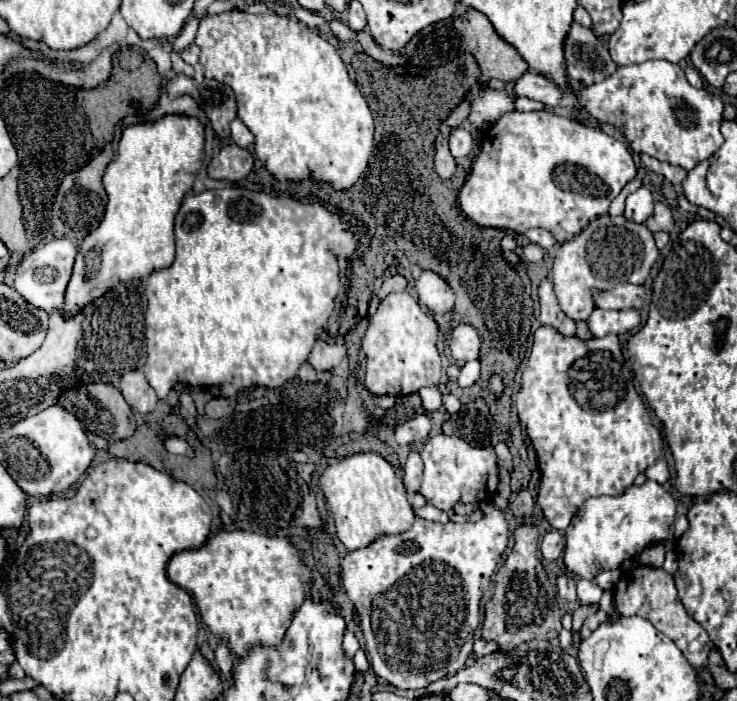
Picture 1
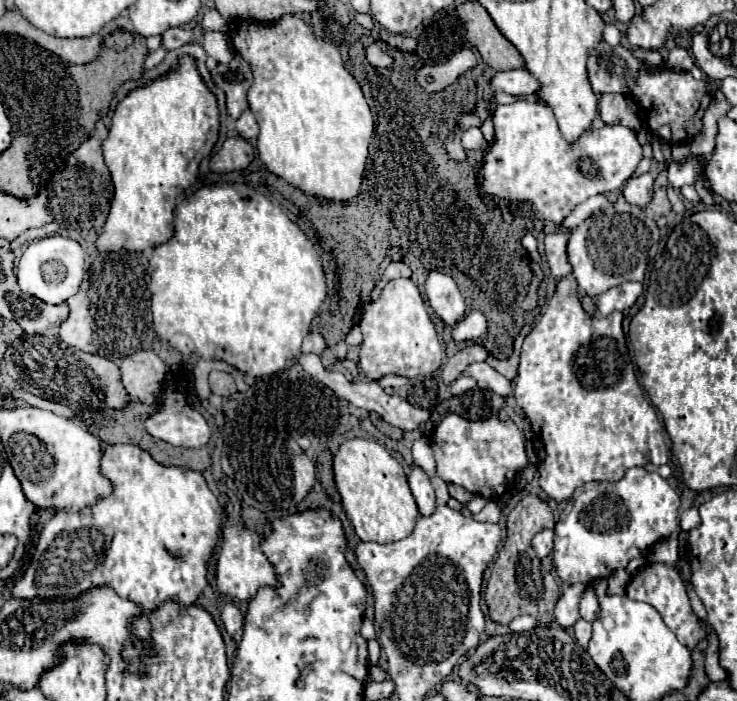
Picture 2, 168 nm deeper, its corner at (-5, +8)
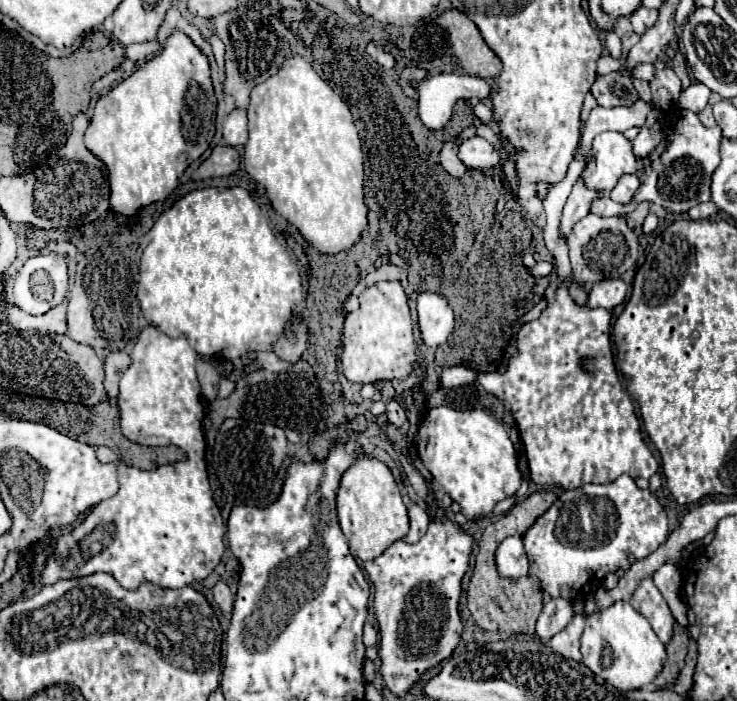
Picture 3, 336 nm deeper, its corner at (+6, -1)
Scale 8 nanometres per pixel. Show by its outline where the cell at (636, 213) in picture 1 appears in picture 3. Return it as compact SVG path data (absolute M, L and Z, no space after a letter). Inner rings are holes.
M623 175L619 179L619 183L613 187L611 199L617 203L629 203L633 193L637 191L637 187L639 187L639 179L635 175Z

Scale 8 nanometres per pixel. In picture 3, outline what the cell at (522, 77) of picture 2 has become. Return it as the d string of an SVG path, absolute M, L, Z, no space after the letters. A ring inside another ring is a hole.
M439 73L423 79L417 87L417 93L419 93L419 119L429 129L441 129L449 121L453 103L457 99L479 97L483 101L493 93L493 87L481 77Z

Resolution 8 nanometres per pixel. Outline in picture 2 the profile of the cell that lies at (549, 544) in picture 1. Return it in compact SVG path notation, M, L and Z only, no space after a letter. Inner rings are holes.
M542 530L542 532L532 536L530 546L534 548L538 558L546 558L552 552L552 540L554 540L554 532L552 530Z

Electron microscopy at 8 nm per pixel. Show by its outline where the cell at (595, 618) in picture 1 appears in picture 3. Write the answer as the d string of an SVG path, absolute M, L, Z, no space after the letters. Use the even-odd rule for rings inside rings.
M575 615L573 621L563 631L559 631L553 639L549 639L549 647L553 647L557 653L561 653L567 659L581 661L579 637L581 637L583 627L585 627L585 617L583 615Z

